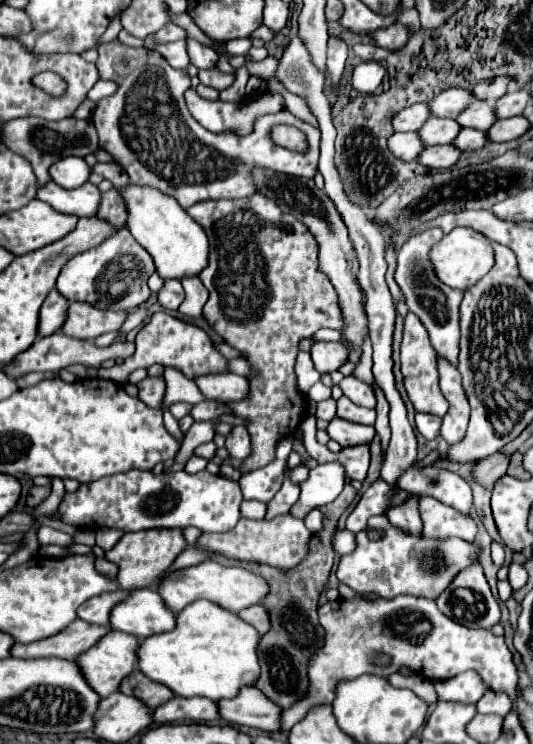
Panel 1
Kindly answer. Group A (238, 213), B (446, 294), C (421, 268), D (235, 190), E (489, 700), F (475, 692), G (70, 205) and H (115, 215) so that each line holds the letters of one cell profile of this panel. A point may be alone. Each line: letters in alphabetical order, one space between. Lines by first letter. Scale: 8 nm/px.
A
B C
D
E
F
G
H

